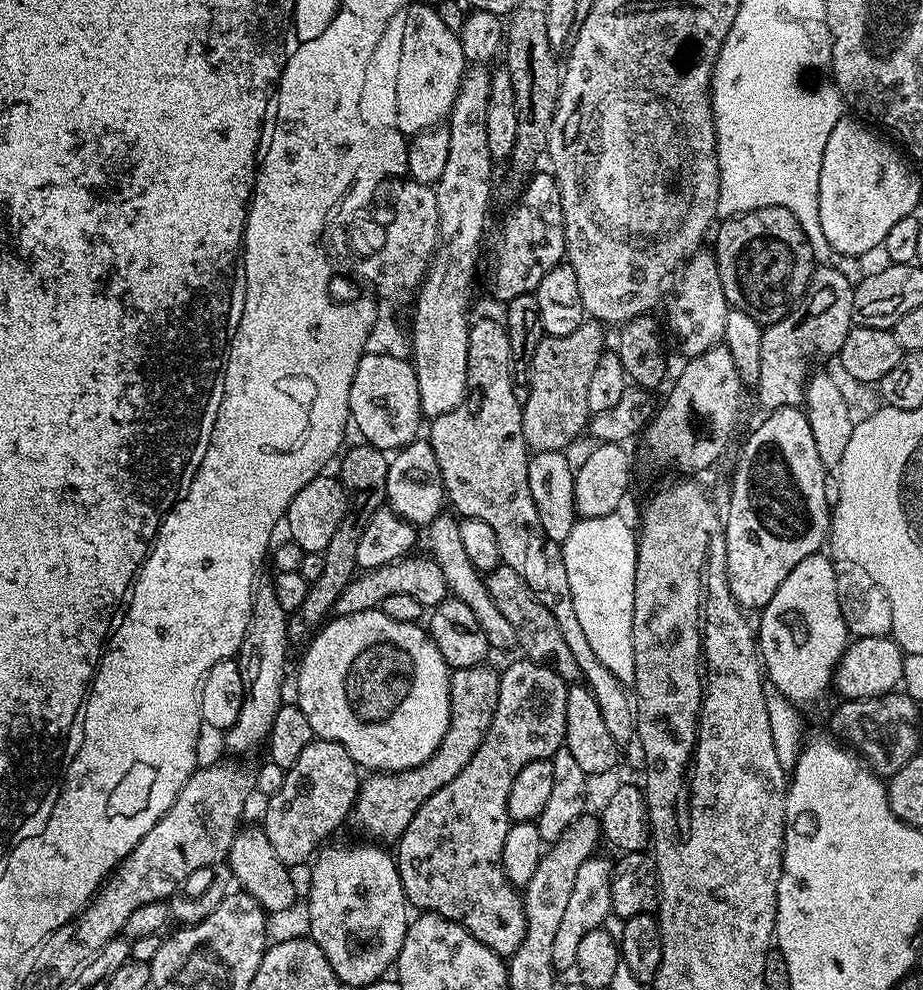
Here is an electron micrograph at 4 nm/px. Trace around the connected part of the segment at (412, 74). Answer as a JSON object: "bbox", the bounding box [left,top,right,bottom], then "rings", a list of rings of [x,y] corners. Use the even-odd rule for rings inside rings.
{"bbox":[398,3,466,138],"rings":[[[431,3],[408,4],[405,10],[403,39],[398,119],[405,134],[411,138],[419,132],[426,131],[427,128],[435,128],[447,121],[466,71],[466,61],[458,33],[443,24],[442,18]]]}

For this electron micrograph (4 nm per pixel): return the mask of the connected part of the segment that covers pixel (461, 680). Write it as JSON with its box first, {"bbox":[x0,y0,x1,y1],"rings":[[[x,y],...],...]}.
{"bbox":[351,664,500,842],"rings":[[[475,664],[473,668],[458,668],[450,676],[450,726],[446,730],[446,738],[434,750],[434,754],[422,766],[402,770],[401,772],[376,772],[363,781],[360,793],[356,795],[356,805],[352,807],[351,819],[365,832],[372,842],[399,841],[400,835],[410,826],[410,818],[418,814],[422,802],[430,798],[446,782],[458,778],[474,756],[474,750],[486,738],[486,730],[490,730],[490,722],[494,718],[494,710],[498,706],[498,690],[500,689],[500,672],[491,672],[484,664]]]}

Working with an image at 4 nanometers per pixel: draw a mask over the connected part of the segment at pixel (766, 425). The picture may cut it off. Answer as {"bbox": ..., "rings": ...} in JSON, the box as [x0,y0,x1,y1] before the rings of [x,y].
{"bbox":[724,406,832,610],"rings":[[[800,406],[773,408],[768,416],[748,436],[740,448],[736,469],[732,472],[732,497],[728,500],[728,516],[724,520],[726,538],[726,578],[730,594],[745,610],[762,610],[774,598],[774,590],[786,582],[786,574],[802,562],[802,558],[817,555],[825,547],[832,527],[830,505],[826,502],[829,481],[824,481],[826,469],[818,458],[805,409]]]}

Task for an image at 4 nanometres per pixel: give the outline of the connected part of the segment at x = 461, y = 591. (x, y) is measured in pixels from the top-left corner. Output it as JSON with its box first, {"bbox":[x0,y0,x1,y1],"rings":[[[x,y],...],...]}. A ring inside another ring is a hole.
{"bbox":[428,512,516,650],"rings":[[[446,512],[440,513],[429,525],[428,544],[430,546],[429,553],[442,568],[443,577],[446,578],[449,593],[457,600],[460,600],[474,610],[475,617],[479,620],[483,632],[487,636],[487,642],[491,649],[506,650],[510,647],[514,648],[516,643],[516,635],[514,628],[502,614],[498,613],[498,608],[494,606],[493,599],[490,598],[488,585],[481,573],[473,566],[469,559],[466,558],[466,550],[463,549],[462,538],[460,532],[459,521],[448,515]]]}

